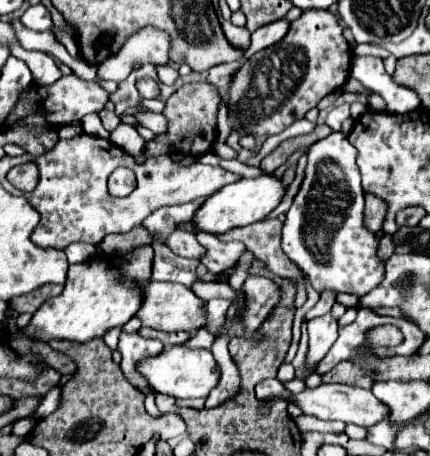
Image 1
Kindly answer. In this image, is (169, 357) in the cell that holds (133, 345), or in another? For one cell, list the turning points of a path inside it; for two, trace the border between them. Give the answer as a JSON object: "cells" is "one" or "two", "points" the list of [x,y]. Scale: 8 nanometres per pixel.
{"cells":"two","points":[[147,390],[147,382],[136,370],[137,363],[142,358],[159,354],[165,347]]}

